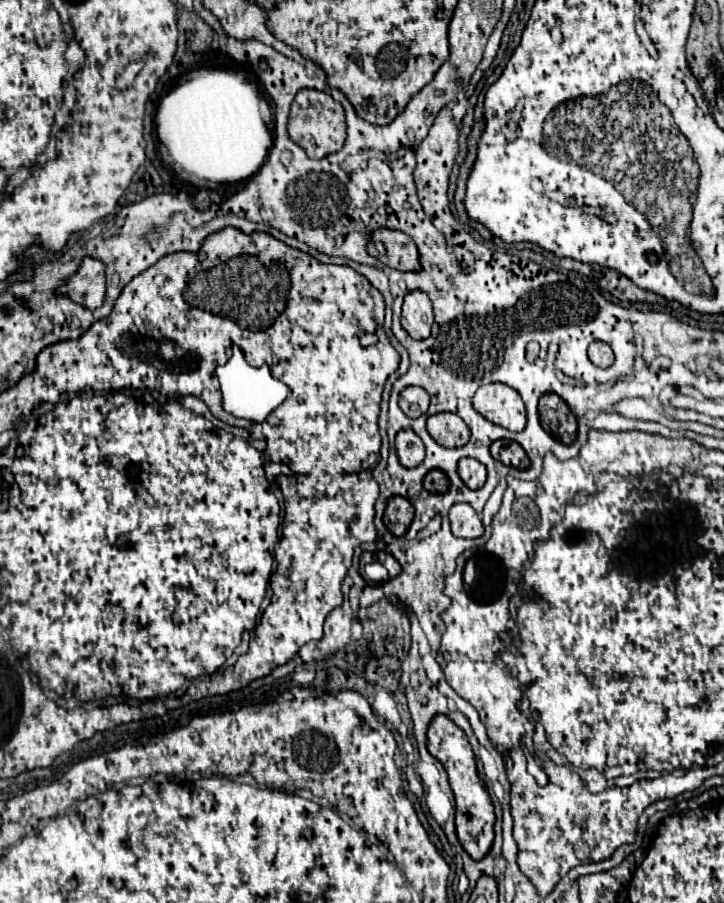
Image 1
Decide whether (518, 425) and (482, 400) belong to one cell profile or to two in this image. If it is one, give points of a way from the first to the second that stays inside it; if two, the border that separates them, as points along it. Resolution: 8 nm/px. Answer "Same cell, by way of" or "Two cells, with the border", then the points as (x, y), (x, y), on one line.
Same cell, by way of (503, 409)

